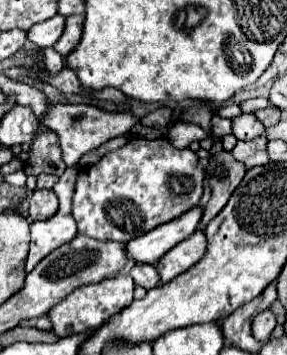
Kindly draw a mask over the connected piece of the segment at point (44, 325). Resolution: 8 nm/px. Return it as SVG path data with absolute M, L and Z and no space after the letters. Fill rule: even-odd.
M47 315L35 317L35 319L25 319L21 323L21 327L35 327L35 329L43 329L43 331L51 331L51 321Z

